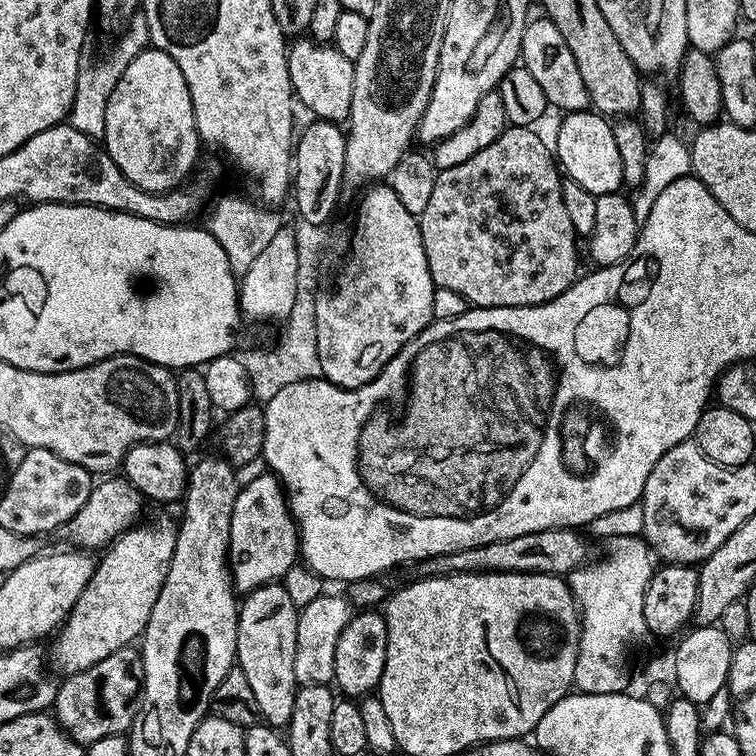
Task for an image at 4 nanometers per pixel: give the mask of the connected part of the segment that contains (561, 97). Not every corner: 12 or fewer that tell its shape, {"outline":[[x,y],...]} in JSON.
{"outline":[[547,18],[529,19],[520,60],[561,113],[589,107],[578,62]]}

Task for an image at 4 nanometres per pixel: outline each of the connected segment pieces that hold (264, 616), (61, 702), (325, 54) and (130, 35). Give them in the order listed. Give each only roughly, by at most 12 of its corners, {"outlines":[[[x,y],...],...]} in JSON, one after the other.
{"outlines":[[[283,583],[239,601],[236,664],[261,717],[294,710],[298,607]],[[134,649],[59,681],[54,715],[87,746],[131,729]],[[311,38],[288,44],[292,94],[347,121],[354,61]],[[137,14],[105,56],[81,63],[66,120],[93,138],[126,66],[149,47]]]}

